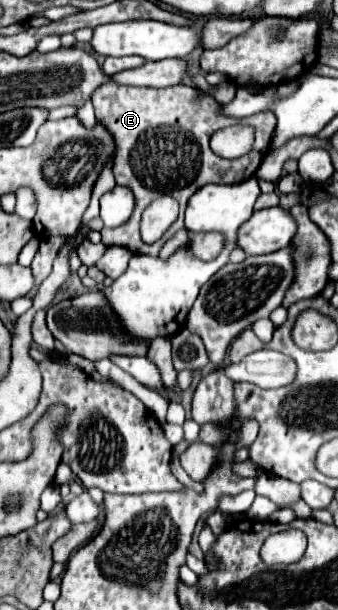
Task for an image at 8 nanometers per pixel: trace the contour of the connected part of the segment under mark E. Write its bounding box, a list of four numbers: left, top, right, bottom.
[91,82,276,256]

